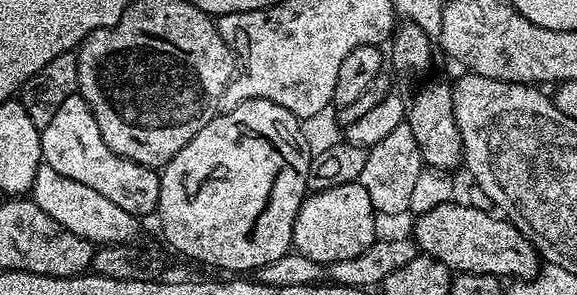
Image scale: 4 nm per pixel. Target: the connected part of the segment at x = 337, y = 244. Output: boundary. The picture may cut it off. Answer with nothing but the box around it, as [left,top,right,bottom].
[293,181,379,267]

